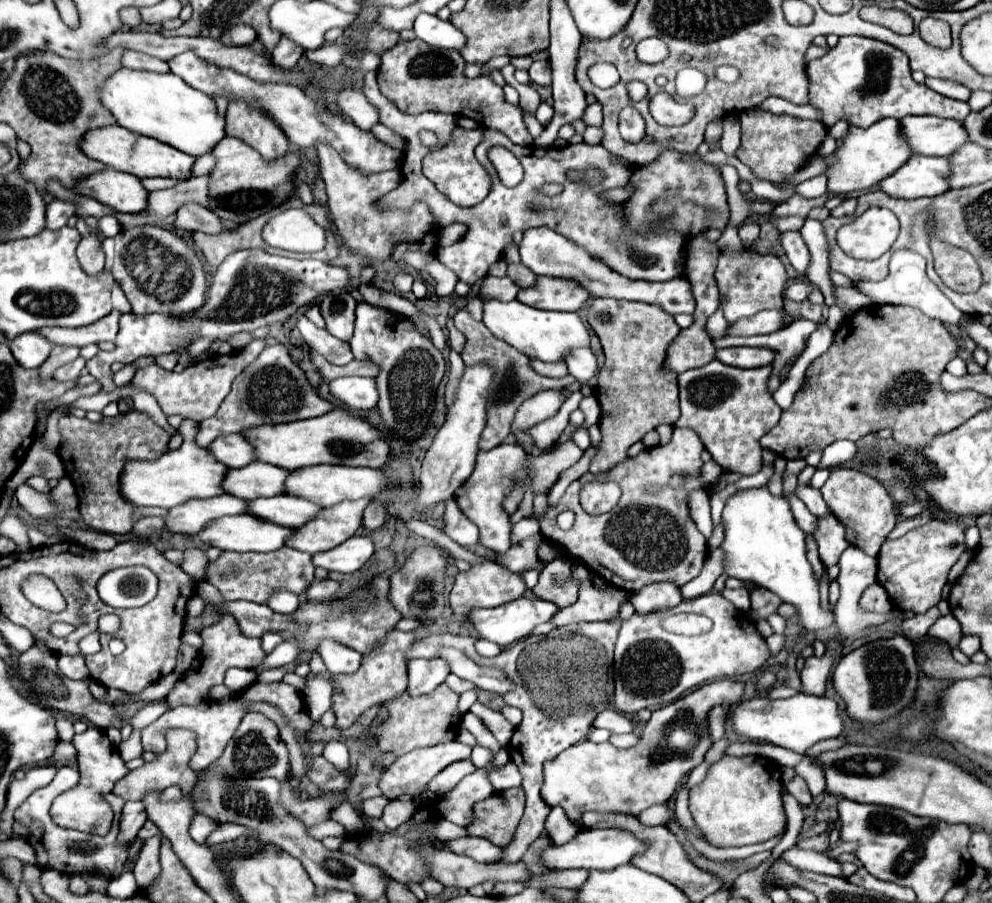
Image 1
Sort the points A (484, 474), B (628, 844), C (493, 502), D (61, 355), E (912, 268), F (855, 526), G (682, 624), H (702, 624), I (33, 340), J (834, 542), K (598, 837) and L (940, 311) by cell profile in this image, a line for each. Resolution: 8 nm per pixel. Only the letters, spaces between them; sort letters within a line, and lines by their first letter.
A C
B K
D
E L
F
G H
I
J

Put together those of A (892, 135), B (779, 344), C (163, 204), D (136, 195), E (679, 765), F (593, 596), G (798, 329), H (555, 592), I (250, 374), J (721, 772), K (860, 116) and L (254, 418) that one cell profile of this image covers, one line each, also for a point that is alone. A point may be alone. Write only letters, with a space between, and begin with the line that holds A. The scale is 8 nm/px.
A
B G
C
D
E
F
H
I L
J
K

